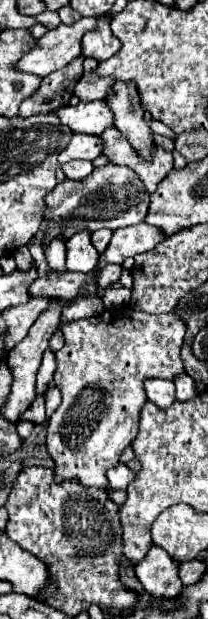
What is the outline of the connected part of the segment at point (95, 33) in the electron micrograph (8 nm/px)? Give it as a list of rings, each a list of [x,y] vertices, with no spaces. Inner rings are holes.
[[[99,18],[97,28],[83,36],[81,46],[83,46],[83,56],[91,56],[91,58],[103,62],[103,60],[111,58],[121,48],[121,42],[119,42],[119,38],[113,36],[107,20]]]

